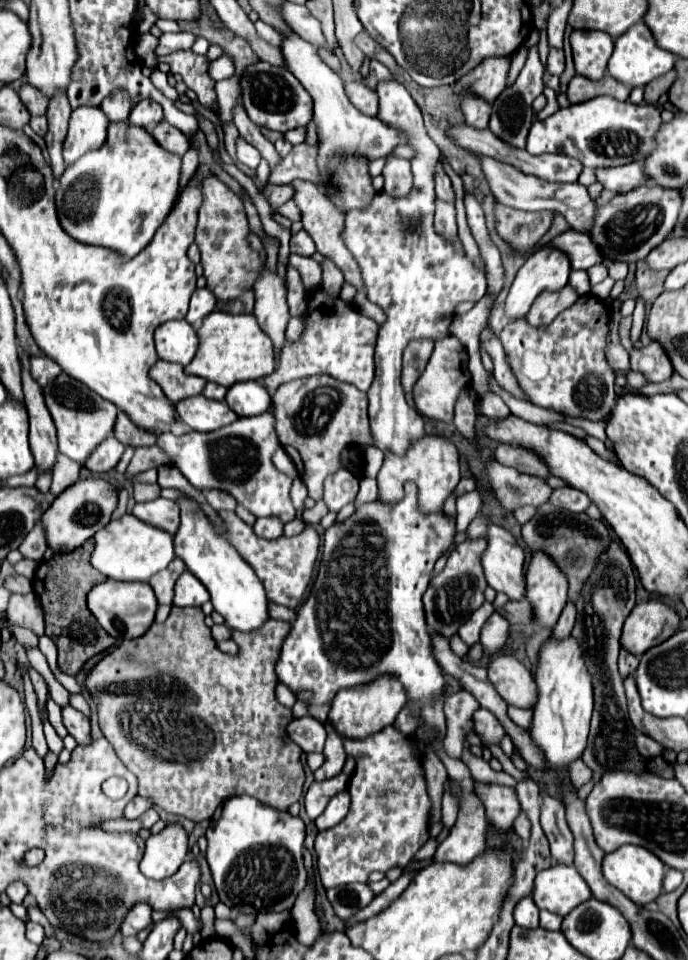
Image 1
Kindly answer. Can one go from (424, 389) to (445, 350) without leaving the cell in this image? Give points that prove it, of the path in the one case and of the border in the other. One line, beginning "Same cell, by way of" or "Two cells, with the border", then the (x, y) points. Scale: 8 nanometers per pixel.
Same cell, by way of (436, 368)

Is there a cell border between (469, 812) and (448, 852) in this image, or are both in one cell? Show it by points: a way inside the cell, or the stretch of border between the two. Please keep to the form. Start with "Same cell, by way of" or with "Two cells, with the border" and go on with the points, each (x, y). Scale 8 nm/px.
Same cell, by way of (458, 837)

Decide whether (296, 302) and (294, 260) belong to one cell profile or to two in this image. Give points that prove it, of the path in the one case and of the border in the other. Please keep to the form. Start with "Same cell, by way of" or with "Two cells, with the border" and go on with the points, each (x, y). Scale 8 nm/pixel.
Two cells, with the border (289, 264), (297, 268), (297, 270), (300, 270), (300, 275), (303, 284), (305, 285), (305, 290), (308, 293)

